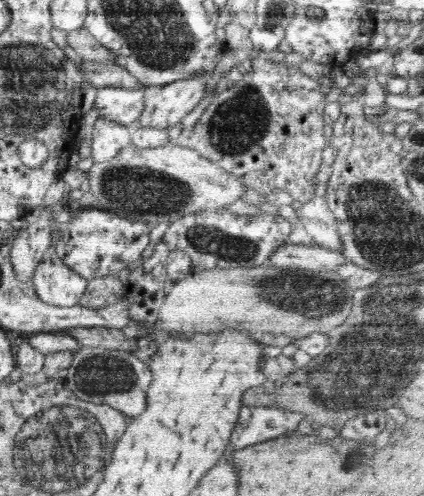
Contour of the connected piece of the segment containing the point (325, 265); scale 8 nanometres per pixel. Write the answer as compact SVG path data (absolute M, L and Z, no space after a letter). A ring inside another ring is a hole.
M286 242L276 248L268 262L282 269L302 270L307 273L318 272L321 276L329 276L330 272L348 260L340 251L334 251L320 245L302 245Z

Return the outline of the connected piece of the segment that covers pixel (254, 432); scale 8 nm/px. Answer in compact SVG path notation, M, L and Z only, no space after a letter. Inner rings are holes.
M242 406L238 424L232 432L230 444L244 448L268 439L288 436L297 431L304 415L298 411L274 412L267 407Z

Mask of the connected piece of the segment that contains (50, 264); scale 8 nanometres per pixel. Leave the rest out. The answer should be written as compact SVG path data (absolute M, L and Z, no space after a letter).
M51 246L38 264L32 281L42 302L64 308L78 305L87 289L87 280L66 266Z

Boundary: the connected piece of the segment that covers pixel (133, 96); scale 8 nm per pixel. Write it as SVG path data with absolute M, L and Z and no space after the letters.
M105 87L97 90L93 100L99 116L133 129L144 112L143 90Z

